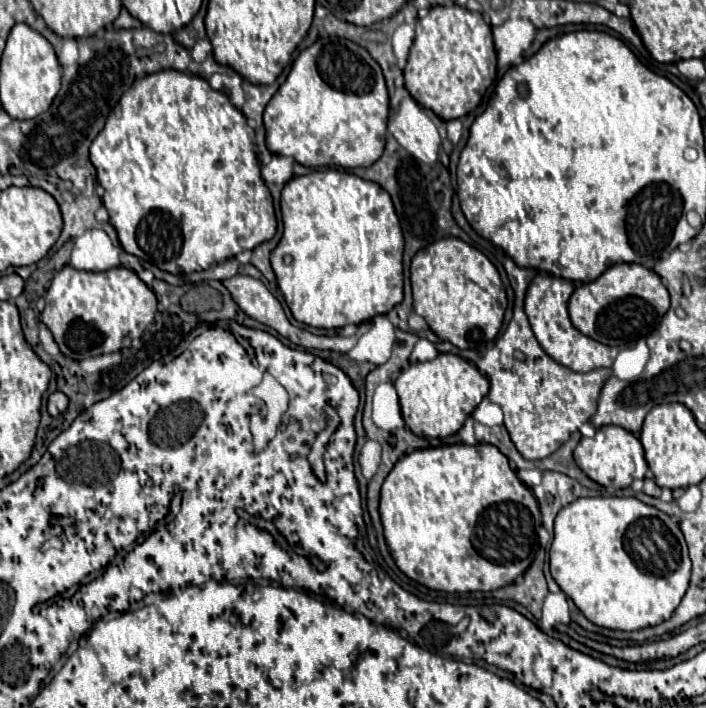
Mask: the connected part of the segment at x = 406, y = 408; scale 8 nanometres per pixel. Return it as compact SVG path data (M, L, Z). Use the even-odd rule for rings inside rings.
M438 354L428 362L414 362L394 380L406 428L416 436L446 438L456 434L464 420L488 394L488 380L468 360L456 354Z

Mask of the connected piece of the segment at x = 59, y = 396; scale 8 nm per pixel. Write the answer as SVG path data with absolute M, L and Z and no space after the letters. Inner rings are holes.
M54 392L48 398L48 412L50 416L58 416L68 408L68 398L62 392Z

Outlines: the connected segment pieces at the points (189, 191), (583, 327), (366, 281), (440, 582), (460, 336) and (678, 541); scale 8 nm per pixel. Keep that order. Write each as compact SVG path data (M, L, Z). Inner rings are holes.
M160 70L134 80L92 142L90 160L96 166L98 182L106 190L102 202L122 248L170 274L206 270L242 250L256 248L276 234L272 196L260 176L254 152L254 130L228 96L212 90L200 76Z
M614 264L602 276L592 282L580 284L568 302L572 324L588 338L624 348L636 344L640 338L650 336L666 310L670 308L670 296L660 276L642 264Z
M314 170L308 172L304 176L294 176L292 180L286 182L284 190L282 190L282 222L284 222L284 232L282 232L282 240L278 242L278 246L272 250L270 254L270 262L272 262L272 270L276 274L278 280L278 288L292 312L292 316L308 326L314 328L342 328L346 324L362 324L366 320L372 320L378 314L388 314L396 304L400 304L402 300L402 250L404 250L404 238L400 232L400 222L398 216L394 212L392 200L388 196L388 192L384 192L376 182L368 182L362 180L354 174L342 172L342 170ZM284 254L292 256L292 262L286 266L284 264Z
M452 444L402 456L382 484L380 516L396 566L432 590L498 590L512 584L538 550L536 498L492 444Z
M448 236L418 250L410 262L410 282L412 282L414 312L426 320L426 324L438 338L452 342L458 348L478 350L488 342L492 342L500 332L506 312L506 292L502 288L500 274L496 266L480 250L472 248L464 240Z
M578 498L564 506L554 520L550 574L562 592L580 608L580 612L598 626L630 632L668 620L688 588L690 566L688 546L678 522L674 522L662 510L652 508L636 498Z

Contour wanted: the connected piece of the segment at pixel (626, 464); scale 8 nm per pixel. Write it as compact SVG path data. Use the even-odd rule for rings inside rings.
M602 426L596 430L596 436L582 438L574 450L574 460L588 478L598 482L600 486L614 486L614 488L630 486L632 480L644 478L648 470L640 440L632 432L620 426Z

